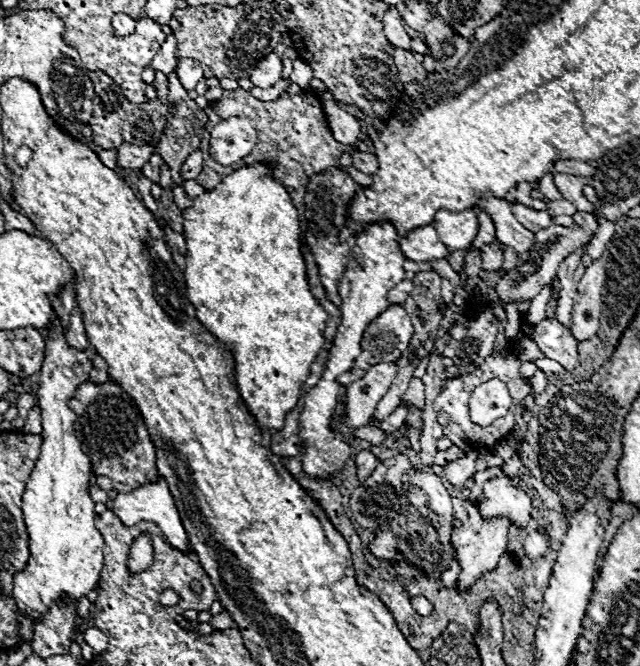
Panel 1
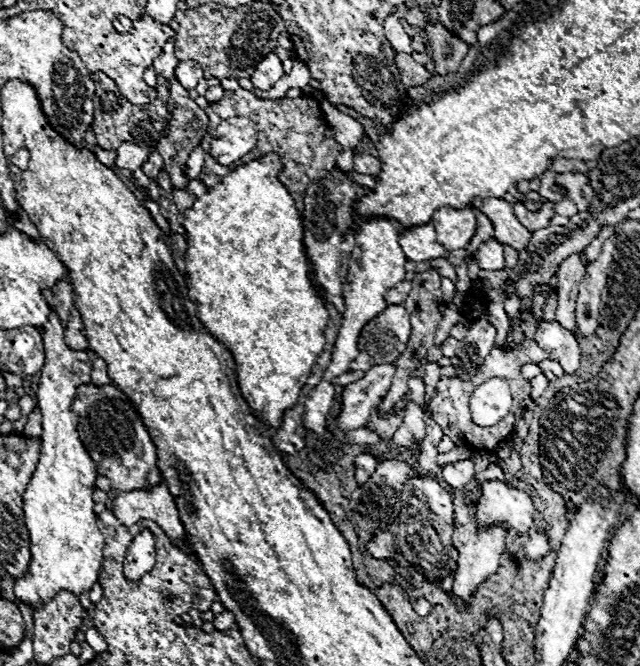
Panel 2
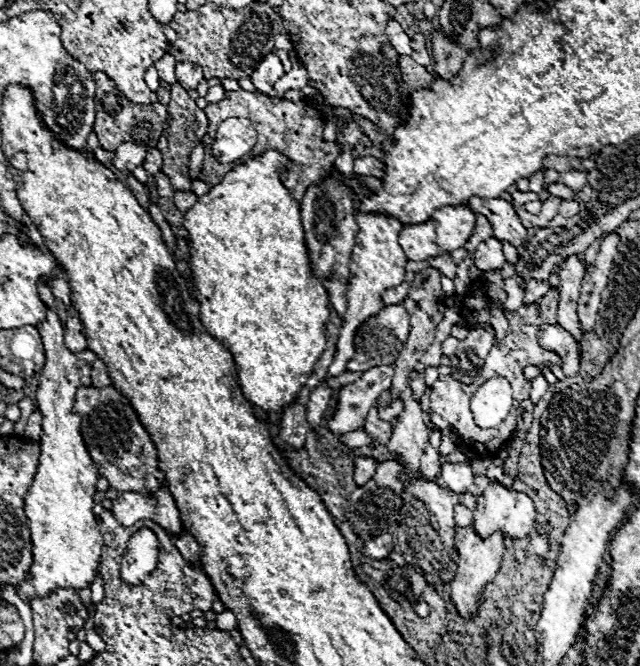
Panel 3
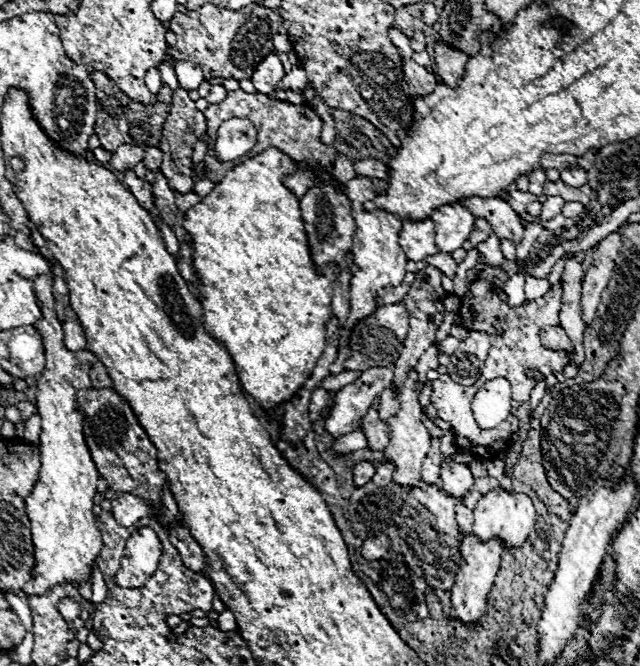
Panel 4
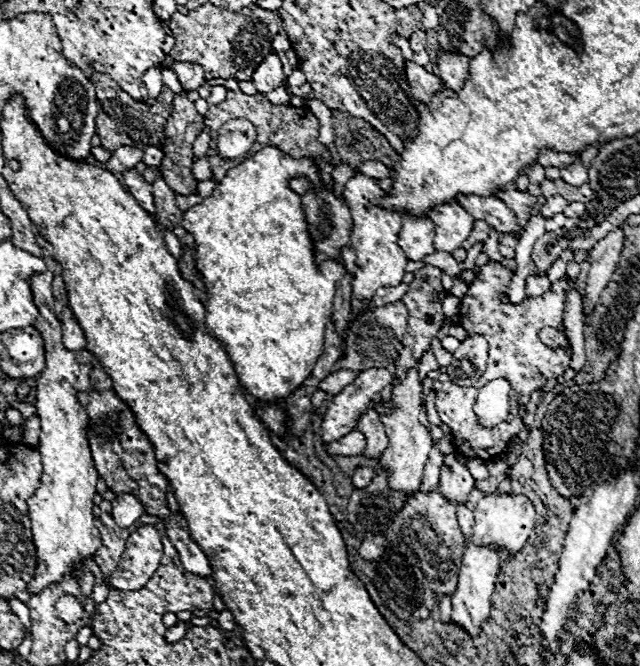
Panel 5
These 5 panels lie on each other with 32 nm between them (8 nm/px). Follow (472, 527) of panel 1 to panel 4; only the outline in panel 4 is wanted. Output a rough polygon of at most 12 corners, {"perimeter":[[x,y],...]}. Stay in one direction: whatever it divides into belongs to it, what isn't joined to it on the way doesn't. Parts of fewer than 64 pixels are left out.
{"perimeter":[[462,534],[454,616],[476,622],[504,544]]}

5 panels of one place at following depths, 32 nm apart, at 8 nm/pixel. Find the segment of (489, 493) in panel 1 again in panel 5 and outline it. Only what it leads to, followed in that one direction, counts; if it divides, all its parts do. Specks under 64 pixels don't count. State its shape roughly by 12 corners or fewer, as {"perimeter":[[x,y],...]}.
{"perimeter":[[486,494],[472,540],[518,552],[536,522],[524,494]]}

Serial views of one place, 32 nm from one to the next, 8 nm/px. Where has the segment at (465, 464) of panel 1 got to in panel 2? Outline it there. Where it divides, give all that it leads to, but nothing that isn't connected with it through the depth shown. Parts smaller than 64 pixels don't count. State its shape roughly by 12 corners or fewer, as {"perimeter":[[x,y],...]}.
{"perimeter":[[472,458],[442,466],[442,478],[464,490],[474,478]]}

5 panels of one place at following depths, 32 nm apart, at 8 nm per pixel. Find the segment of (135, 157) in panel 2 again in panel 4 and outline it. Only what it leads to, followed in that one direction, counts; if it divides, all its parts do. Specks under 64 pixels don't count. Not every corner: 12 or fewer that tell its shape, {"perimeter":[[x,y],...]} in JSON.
{"perimeter":[[122,144],[110,168],[134,170],[144,160],[144,148]]}

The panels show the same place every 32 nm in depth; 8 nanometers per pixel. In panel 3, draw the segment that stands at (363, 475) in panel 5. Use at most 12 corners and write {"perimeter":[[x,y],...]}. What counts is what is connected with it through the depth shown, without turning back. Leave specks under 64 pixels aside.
{"perimeter":[[366,456],[354,462],[354,480],[358,486],[372,478],[378,462]]}

